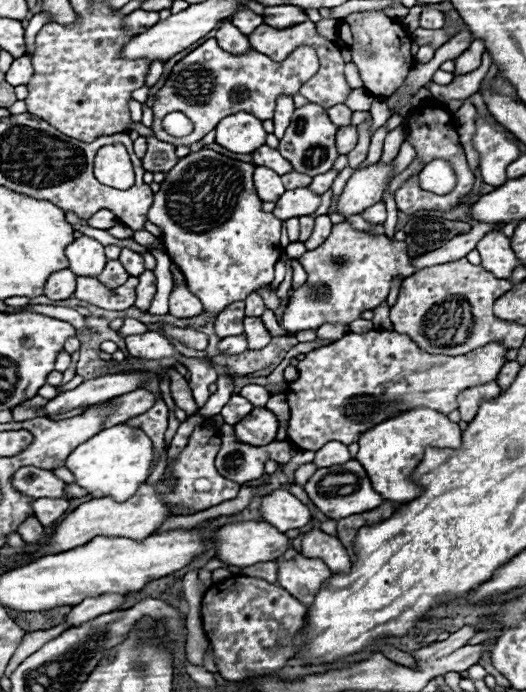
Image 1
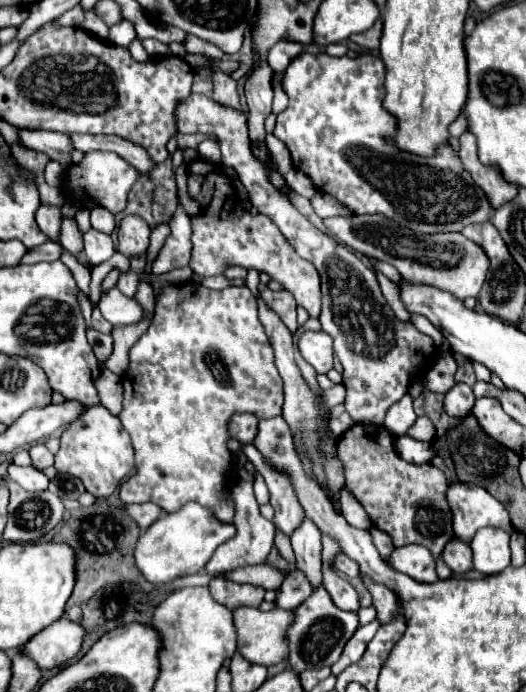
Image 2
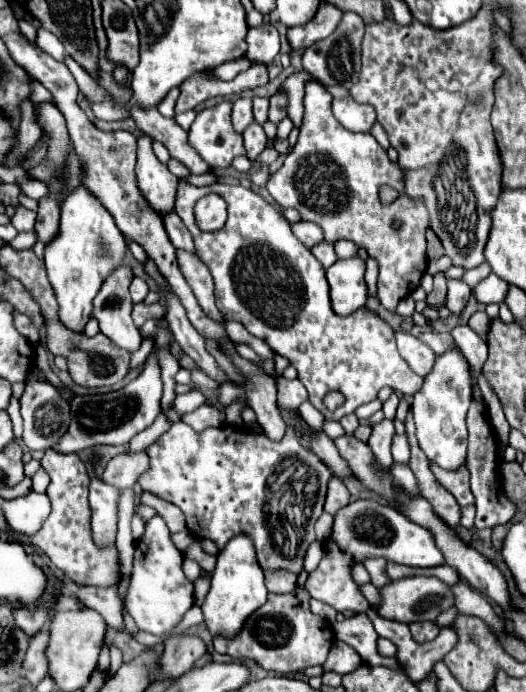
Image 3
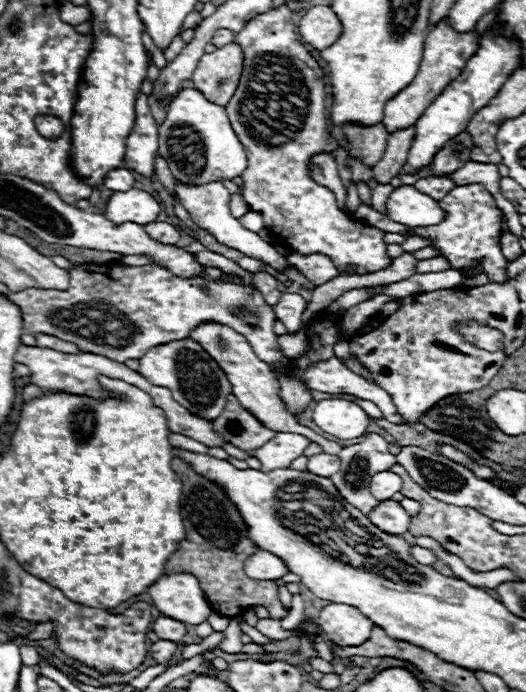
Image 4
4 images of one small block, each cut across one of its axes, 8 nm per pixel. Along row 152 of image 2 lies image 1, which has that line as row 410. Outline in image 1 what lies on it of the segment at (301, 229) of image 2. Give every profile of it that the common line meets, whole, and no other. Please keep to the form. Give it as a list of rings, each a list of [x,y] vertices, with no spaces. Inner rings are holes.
[[[232,396],[230,398],[230,402],[222,408],[222,418],[224,418],[224,422],[226,424],[238,424],[246,414],[250,414],[254,410],[254,406],[246,400],[246,398],[242,398],[242,396]]]

